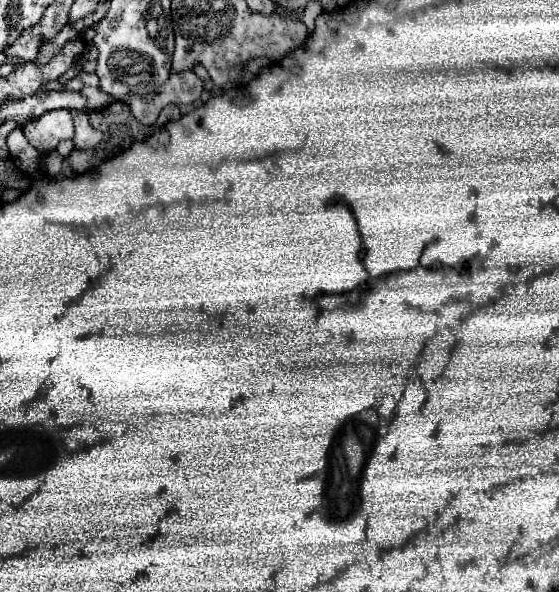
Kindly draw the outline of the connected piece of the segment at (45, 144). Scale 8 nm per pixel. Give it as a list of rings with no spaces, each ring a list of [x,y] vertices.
[[[52,110],[24,124],[24,134],[28,142],[38,152],[56,150],[58,142],[74,136],[74,124],[68,110]]]

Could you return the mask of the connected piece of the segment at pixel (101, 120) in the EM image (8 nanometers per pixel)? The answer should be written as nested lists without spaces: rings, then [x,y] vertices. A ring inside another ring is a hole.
[[[114,102],[102,110],[90,112],[90,124],[100,132],[134,132],[138,140],[146,140],[152,134],[150,128],[142,126],[130,114],[130,108],[124,102]],[[140,132],[148,132],[148,134],[140,136]]]

